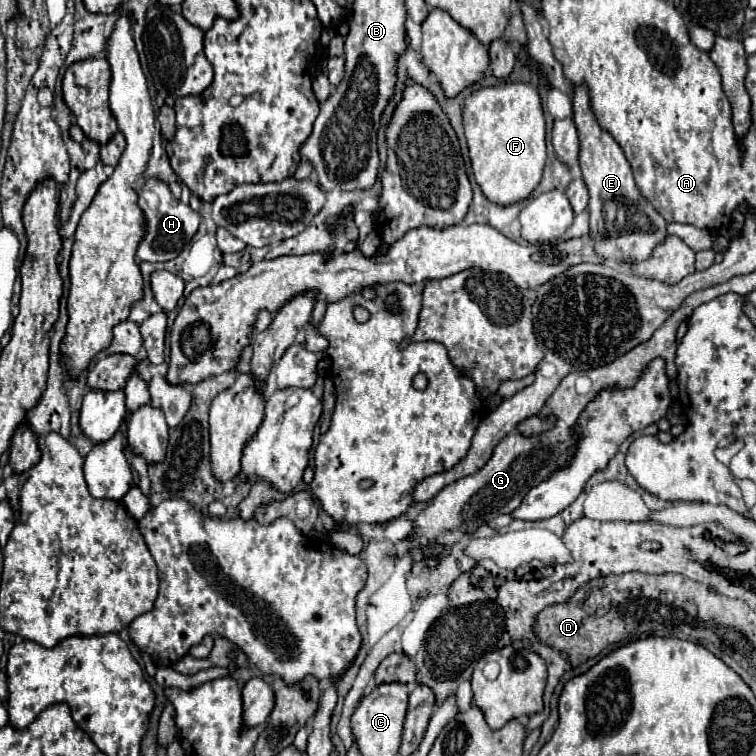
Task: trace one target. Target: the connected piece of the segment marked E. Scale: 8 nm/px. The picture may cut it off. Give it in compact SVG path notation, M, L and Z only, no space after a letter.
M574 88L574 122L580 136L580 170L590 194L590 234L596 240L596 254L604 260L640 262L652 256L652 250L666 240L666 220L654 210L654 206L638 192L632 176L630 162L626 160L620 144L604 130L592 108L588 88Z

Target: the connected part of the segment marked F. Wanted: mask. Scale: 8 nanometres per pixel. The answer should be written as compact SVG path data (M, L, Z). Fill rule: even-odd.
M512 82L474 90L464 106L464 134L474 180L492 204L522 202L540 184L546 162L546 126L540 94L532 84Z

